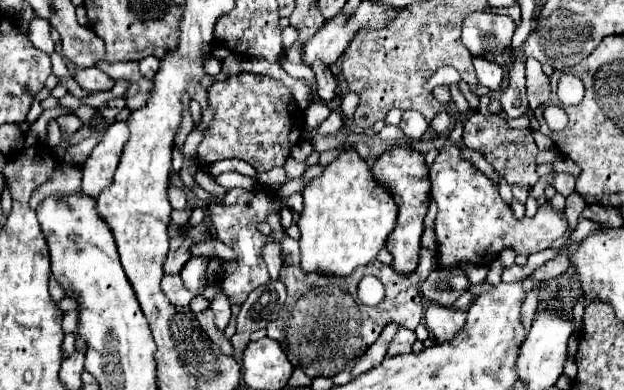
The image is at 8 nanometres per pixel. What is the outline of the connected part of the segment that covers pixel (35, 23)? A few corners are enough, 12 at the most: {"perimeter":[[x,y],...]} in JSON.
{"perimeter":[[33,18],[29,24],[29,40],[33,46],[51,54],[55,42],[51,40],[51,24]]}

